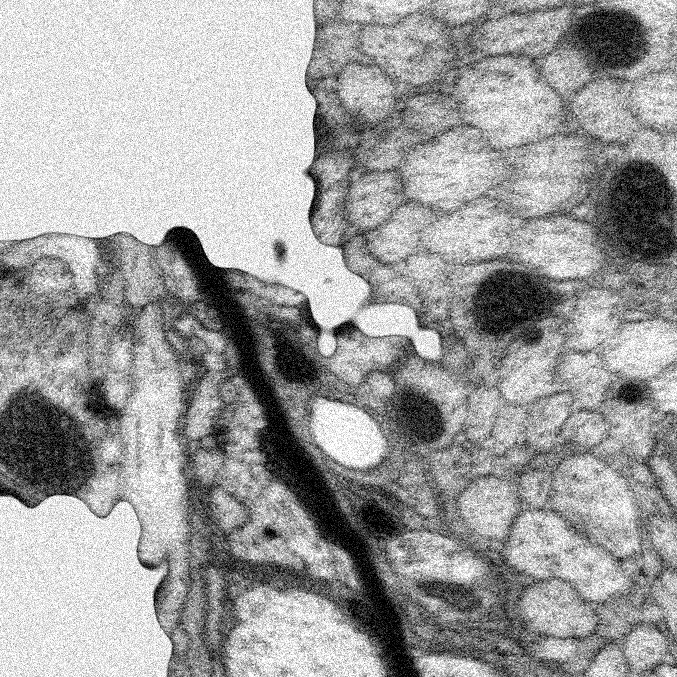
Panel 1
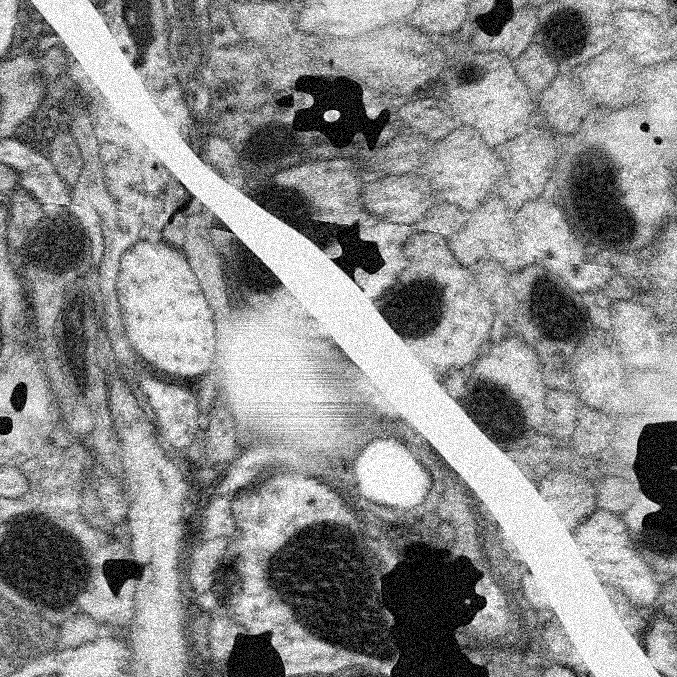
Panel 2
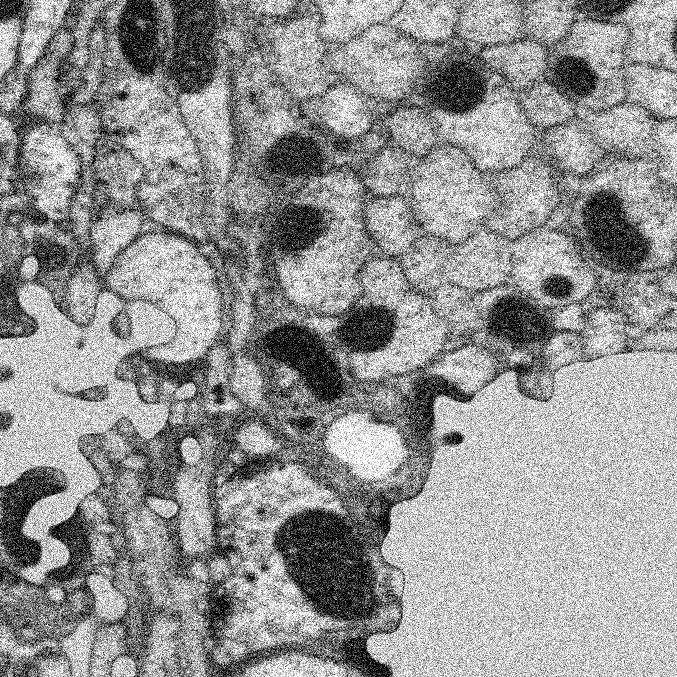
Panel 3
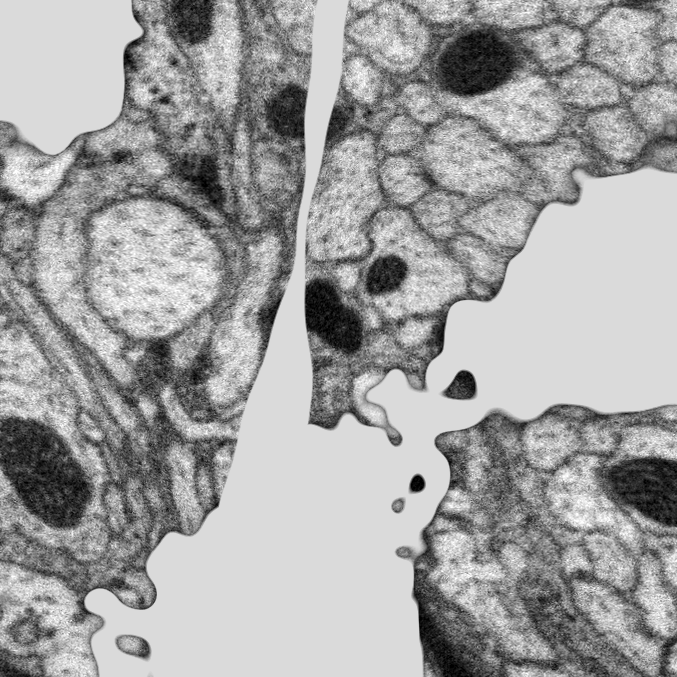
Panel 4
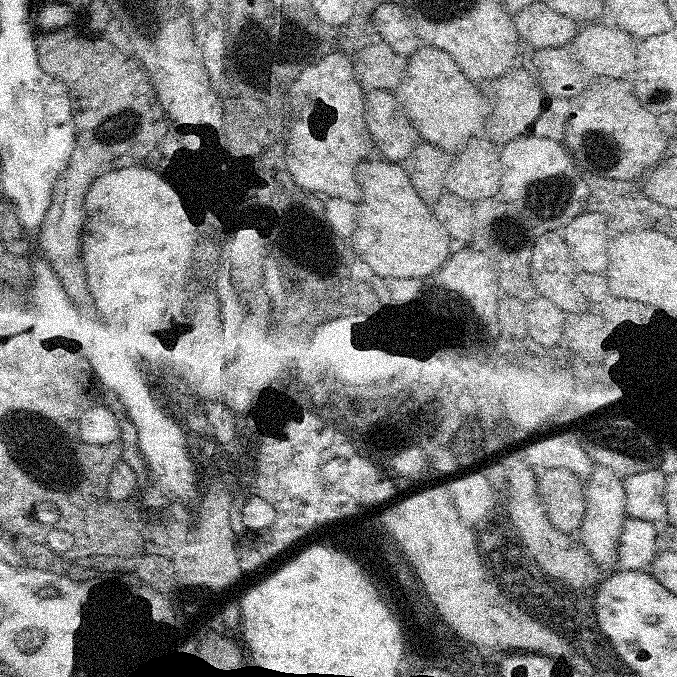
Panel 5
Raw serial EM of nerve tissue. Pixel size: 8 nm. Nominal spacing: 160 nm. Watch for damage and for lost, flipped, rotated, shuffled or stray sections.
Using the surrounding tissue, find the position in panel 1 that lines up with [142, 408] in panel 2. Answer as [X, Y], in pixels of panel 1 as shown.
[165, 287]

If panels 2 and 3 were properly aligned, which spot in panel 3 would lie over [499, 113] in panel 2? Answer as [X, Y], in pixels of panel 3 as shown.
[491, 141]

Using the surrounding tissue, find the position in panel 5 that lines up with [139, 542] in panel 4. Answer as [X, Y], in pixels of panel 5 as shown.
[153, 542]

